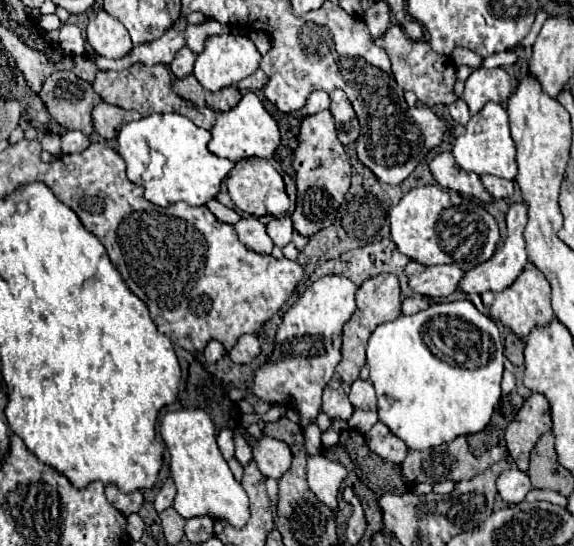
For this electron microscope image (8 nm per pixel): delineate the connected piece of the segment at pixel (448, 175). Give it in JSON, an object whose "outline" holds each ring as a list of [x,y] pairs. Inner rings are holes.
{"outline":[[[449,150],[437,152],[429,162],[429,170],[431,170],[433,178],[437,180],[437,184],[443,188],[455,190],[459,194],[475,196],[479,200],[491,200],[491,194],[483,188],[479,176],[475,172],[467,172],[467,170],[459,168]]]}

